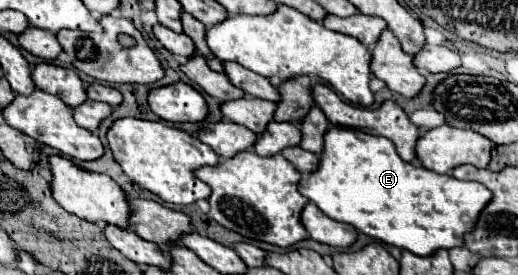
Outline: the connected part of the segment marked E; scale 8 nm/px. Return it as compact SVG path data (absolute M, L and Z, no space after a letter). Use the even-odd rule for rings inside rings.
M329 127L325 133L325 151L321 155L319 169L303 177L299 183L299 193L313 201L327 217L347 223L357 231L399 249L407 249L419 257L433 255L437 249L453 249L465 245L465 233L475 229L475 223L493 199L491 191L475 181L459 181L451 175L439 175L421 167L419 163L405 163L395 145L385 137L371 137L363 131Z

